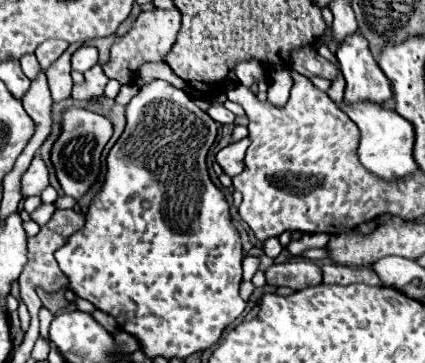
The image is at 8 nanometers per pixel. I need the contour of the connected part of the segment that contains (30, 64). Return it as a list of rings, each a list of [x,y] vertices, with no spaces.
[[[25,54],[25,56],[21,56],[19,62],[21,62],[21,68],[23,68],[25,76],[27,76],[29,80],[35,80],[35,76],[37,76],[37,72],[39,72],[39,62],[37,62],[35,54]]]

